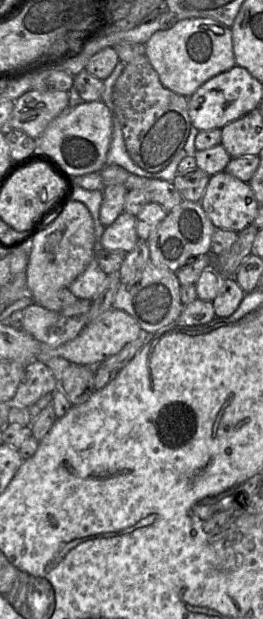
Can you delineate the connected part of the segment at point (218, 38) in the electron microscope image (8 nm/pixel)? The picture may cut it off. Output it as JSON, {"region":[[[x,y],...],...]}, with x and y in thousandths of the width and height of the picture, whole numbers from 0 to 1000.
{"region":[[[730,29],[673,36],[639,48],[589,52],[548,71],[548,89],[597,118],[612,136],[688,155],[719,158],[806,124],[894,107],[878,47],[817,31]]]}

